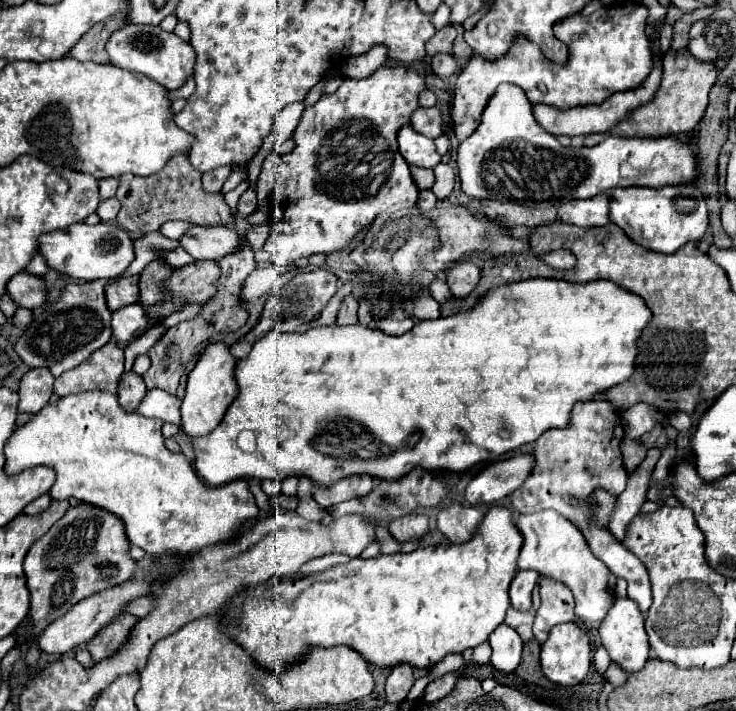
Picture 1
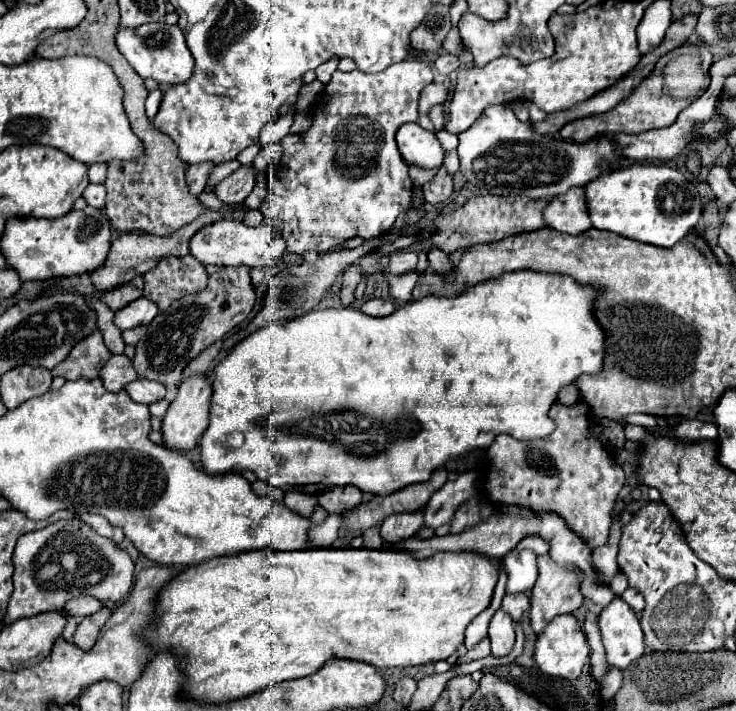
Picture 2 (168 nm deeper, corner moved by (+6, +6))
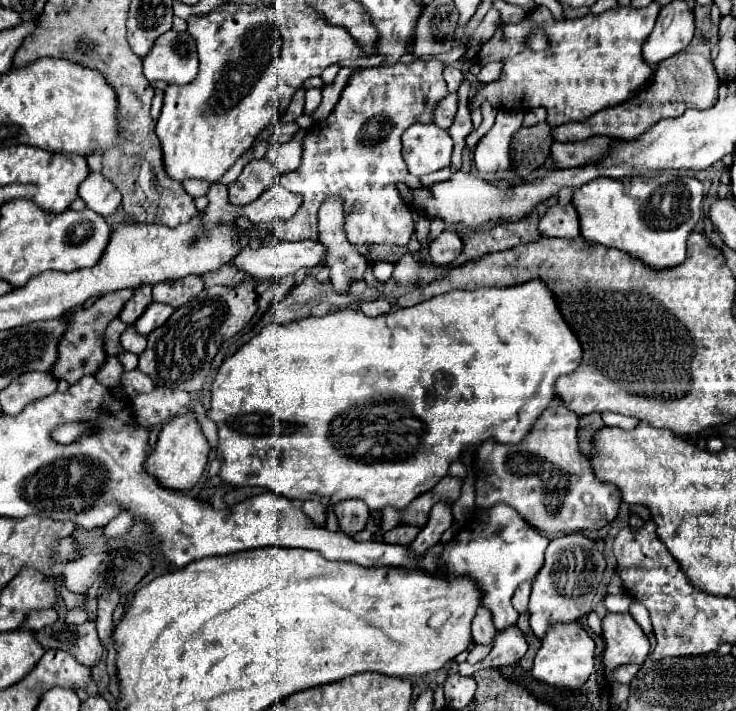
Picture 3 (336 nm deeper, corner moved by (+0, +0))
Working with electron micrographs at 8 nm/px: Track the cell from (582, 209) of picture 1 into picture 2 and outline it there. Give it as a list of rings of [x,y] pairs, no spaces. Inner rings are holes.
[[[583,187],[569,189],[567,193],[553,197],[543,209],[543,219],[547,227],[569,233],[569,235],[579,235],[591,229]]]

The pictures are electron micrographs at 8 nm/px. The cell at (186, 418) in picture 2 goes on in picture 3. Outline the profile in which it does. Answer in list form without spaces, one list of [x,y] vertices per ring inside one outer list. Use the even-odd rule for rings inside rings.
[[[187,409],[163,425],[157,445],[147,459],[147,471],[151,475],[155,475],[159,479],[159,483],[163,483],[163,485],[167,485],[171,489],[187,491],[199,481],[201,473],[205,471],[207,455],[209,455],[209,445],[201,431],[201,425],[195,417],[195,411]]]

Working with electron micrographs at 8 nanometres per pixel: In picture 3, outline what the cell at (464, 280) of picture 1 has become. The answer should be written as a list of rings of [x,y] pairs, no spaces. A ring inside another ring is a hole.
[[[443,231],[429,247],[433,265],[449,265],[461,253],[461,237],[455,231]]]

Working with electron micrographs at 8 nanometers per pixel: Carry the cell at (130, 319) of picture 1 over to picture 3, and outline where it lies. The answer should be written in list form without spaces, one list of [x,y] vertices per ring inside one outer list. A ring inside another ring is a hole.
[[[151,303],[151,305],[145,309],[145,313],[133,323],[133,327],[135,327],[135,331],[137,331],[139,335],[149,335],[153,329],[161,327],[161,325],[169,319],[169,315],[171,315],[173,311],[175,311],[175,309],[169,307],[169,305]]]

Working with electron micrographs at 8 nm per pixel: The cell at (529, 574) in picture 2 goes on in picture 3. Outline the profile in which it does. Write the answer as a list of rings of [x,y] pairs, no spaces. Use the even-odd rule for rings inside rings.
[[[499,503],[487,511],[479,511],[473,521],[455,537],[457,547],[445,555],[449,575],[471,575],[479,587],[483,589],[485,601],[483,607],[489,607],[493,613],[493,623],[501,631],[509,625],[515,625],[519,613],[511,605],[511,597],[515,589],[525,583],[533,581],[539,569],[543,567],[543,553],[547,549],[547,537],[533,529],[513,507]]]

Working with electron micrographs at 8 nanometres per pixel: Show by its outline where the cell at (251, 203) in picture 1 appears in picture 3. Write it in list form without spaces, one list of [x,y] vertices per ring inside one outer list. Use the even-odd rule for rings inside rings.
[[[267,159],[249,161],[237,181],[229,185],[229,201],[233,205],[247,205],[253,203],[267,185],[277,179],[277,171]]]

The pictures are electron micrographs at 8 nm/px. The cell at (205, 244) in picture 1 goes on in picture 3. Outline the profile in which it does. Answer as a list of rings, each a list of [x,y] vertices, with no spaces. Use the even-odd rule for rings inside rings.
[[[265,241],[261,243],[261,247],[241,247],[241,251],[235,255],[235,259],[229,261],[231,267],[255,277],[257,281],[263,279],[279,279],[285,275],[293,275],[297,273],[301,267],[315,267],[319,263],[323,263],[325,257],[325,249],[321,243],[313,243],[313,241]]]

